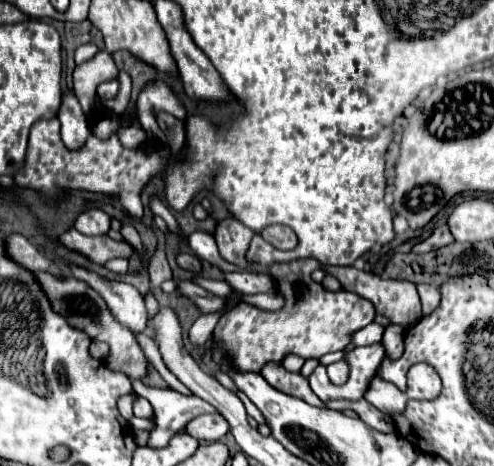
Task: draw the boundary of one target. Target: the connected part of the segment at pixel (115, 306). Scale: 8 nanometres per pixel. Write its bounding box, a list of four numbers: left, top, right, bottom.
[67,265,147,331]

